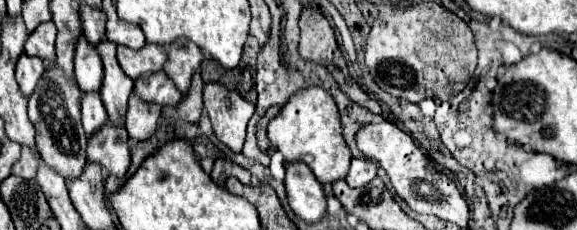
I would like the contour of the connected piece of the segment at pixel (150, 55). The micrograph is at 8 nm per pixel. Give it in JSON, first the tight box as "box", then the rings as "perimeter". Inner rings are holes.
{"box":[118,44,166,80],"perimeter":[[[146,44],[140,50],[128,50],[126,46],[118,46],[118,62],[120,68],[132,78],[138,80],[142,74],[160,72],[166,64],[166,50],[156,44]]]}

